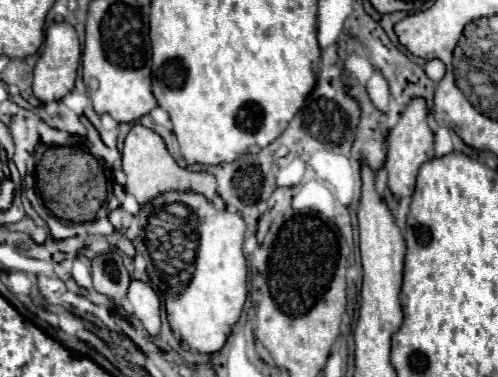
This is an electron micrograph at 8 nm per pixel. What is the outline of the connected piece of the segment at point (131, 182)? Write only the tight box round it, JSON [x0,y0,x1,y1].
[122,124,216,204]

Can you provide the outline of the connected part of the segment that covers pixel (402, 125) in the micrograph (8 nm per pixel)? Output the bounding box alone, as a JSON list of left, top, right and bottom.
[386,98,434,198]

